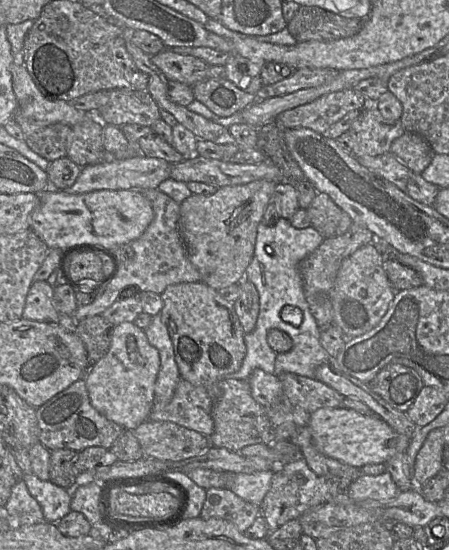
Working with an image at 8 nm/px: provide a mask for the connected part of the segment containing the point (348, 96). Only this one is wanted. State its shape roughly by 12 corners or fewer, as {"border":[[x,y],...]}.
{"border":[[352,88],[286,110],[275,121],[287,129],[323,134],[347,113],[368,104]]}

